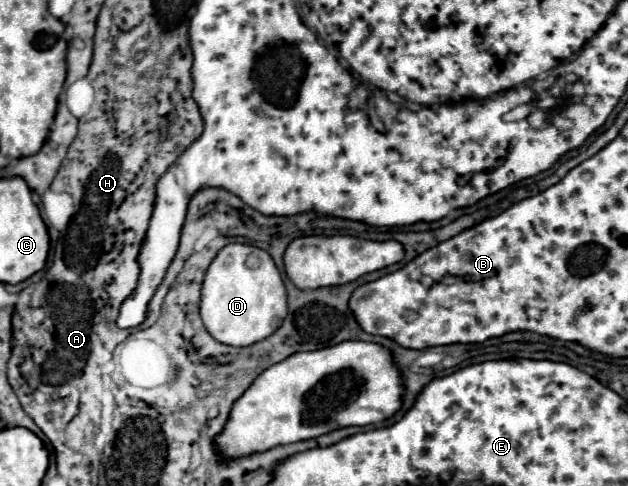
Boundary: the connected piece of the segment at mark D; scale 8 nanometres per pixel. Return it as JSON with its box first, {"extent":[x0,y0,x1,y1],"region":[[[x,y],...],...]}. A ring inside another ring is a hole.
{"extent":[200,243,288,347],"region":[[[228,243],[210,263],[202,283],[200,315],[210,335],[232,347],[246,347],[266,339],[288,313],[286,287],[272,257],[254,245]]]}

